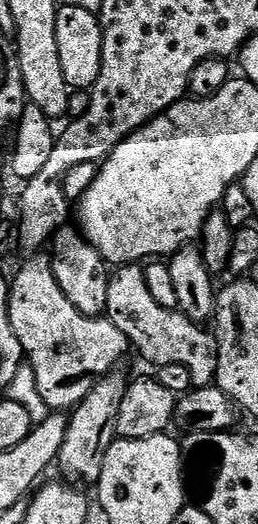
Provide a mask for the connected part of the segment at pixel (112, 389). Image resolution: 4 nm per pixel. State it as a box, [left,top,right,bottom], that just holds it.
[56,373,127,485]

